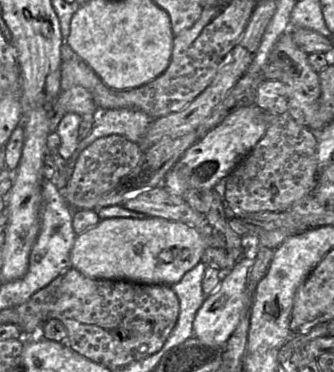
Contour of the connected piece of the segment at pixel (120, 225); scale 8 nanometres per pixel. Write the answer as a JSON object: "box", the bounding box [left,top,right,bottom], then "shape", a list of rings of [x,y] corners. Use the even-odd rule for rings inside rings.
{"box":[70,216,205,286],"shape":[[[152,216],[145,219],[108,218],[101,219],[95,227],[77,235],[71,250],[70,262],[72,268],[88,278],[172,286],[202,261],[205,247],[204,235],[185,223]]]}

